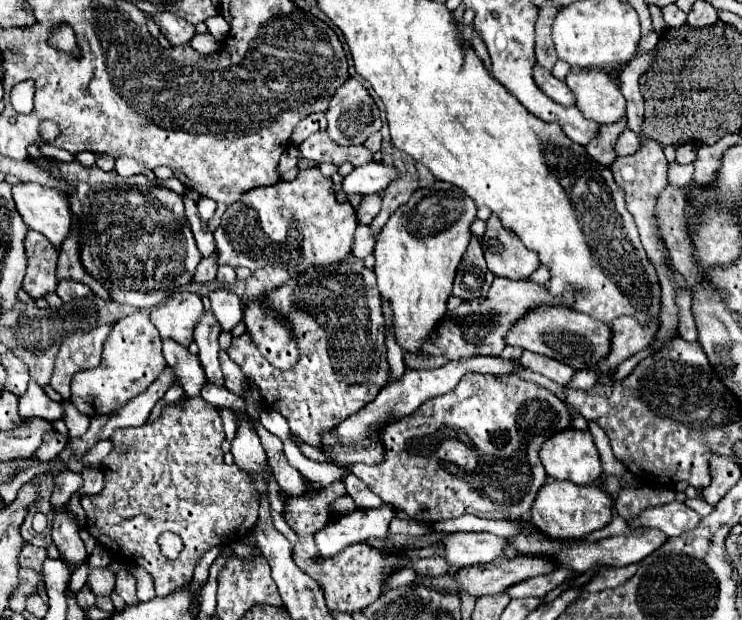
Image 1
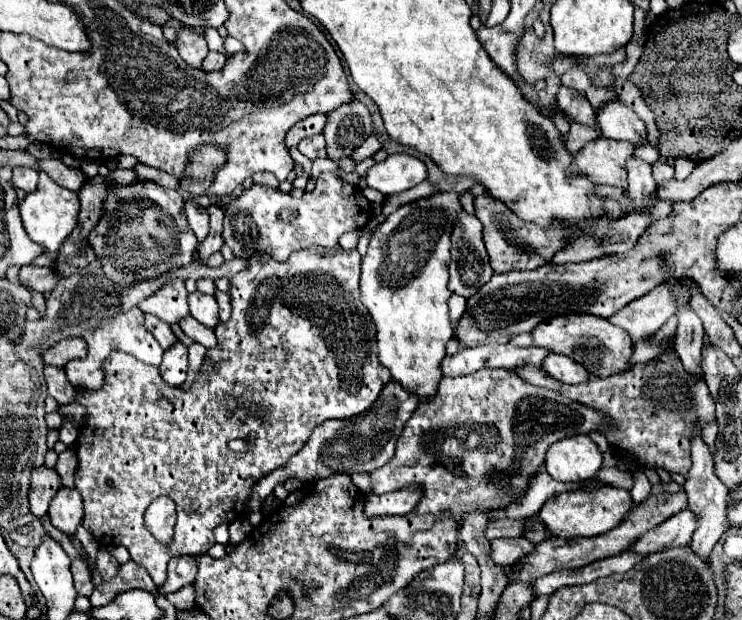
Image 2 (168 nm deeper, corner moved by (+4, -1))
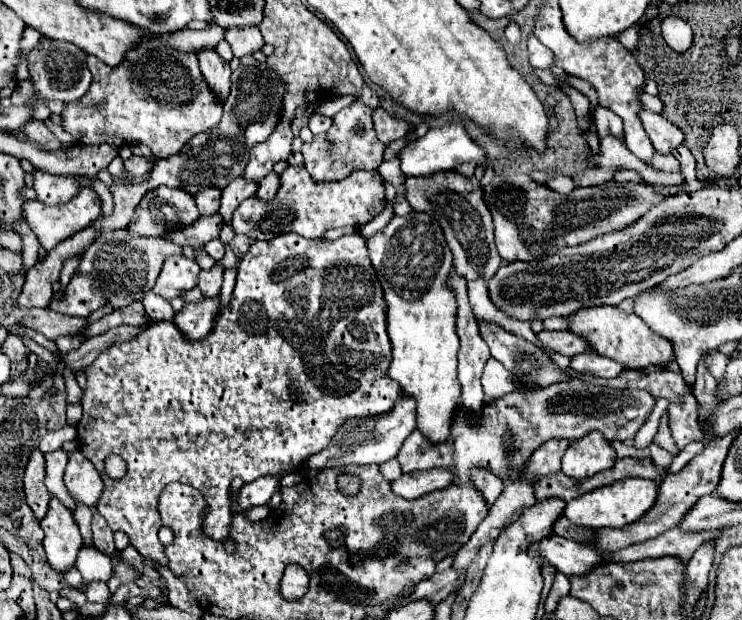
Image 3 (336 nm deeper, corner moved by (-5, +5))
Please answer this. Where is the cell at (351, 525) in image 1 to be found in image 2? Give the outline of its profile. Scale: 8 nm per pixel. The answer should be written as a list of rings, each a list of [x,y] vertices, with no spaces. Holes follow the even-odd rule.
[[[416,487],[394,491],[392,495],[368,495],[364,503],[364,515],[368,519],[406,515],[412,511],[412,507],[416,507],[418,499],[420,499],[420,491],[416,491]]]

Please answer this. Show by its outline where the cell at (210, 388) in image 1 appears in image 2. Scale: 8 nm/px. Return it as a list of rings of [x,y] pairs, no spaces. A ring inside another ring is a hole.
[[[180,343],[180,347],[166,351],[160,363],[160,377],[164,377],[164,381],[172,387],[180,387],[186,381],[186,369],[188,369],[186,351],[188,351],[186,345]]]

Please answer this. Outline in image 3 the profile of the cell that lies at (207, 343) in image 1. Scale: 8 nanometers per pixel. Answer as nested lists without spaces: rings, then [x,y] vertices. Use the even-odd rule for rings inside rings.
[[[215,263],[209,271],[203,271],[203,269],[201,269],[197,285],[199,285],[199,289],[201,289],[201,293],[203,293],[205,297],[215,297],[215,295],[219,295],[219,291],[221,291],[221,281],[223,281],[223,271],[225,271],[225,267],[223,267],[221,263]]]

